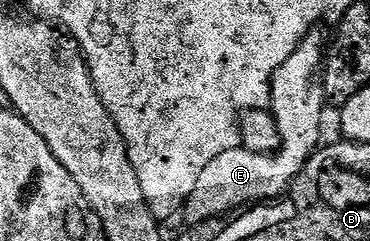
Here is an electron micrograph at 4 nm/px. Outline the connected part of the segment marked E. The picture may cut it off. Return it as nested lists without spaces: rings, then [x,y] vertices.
[[[312,31],[298,44],[296,51],[288,57],[285,63],[274,72],[274,78],[270,84],[270,104],[282,136],[281,149],[274,153],[257,153],[239,147],[232,151],[224,151],[224,155],[216,155],[216,159],[212,159],[212,163],[208,163],[208,167],[204,167],[204,171],[200,174],[200,179],[196,183],[196,188],[192,190],[192,195],[188,195],[186,200],[184,214],[186,213],[190,223],[212,221],[221,218],[223,216],[221,213],[226,213],[229,209],[238,211],[251,203],[266,203],[285,194],[286,190],[290,188],[290,184],[298,178],[300,171],[323,140],[321,137],[324,85],[320,80],[323,69],[324,45],[322,49],[322,37],[318,34],[318,31]]]

